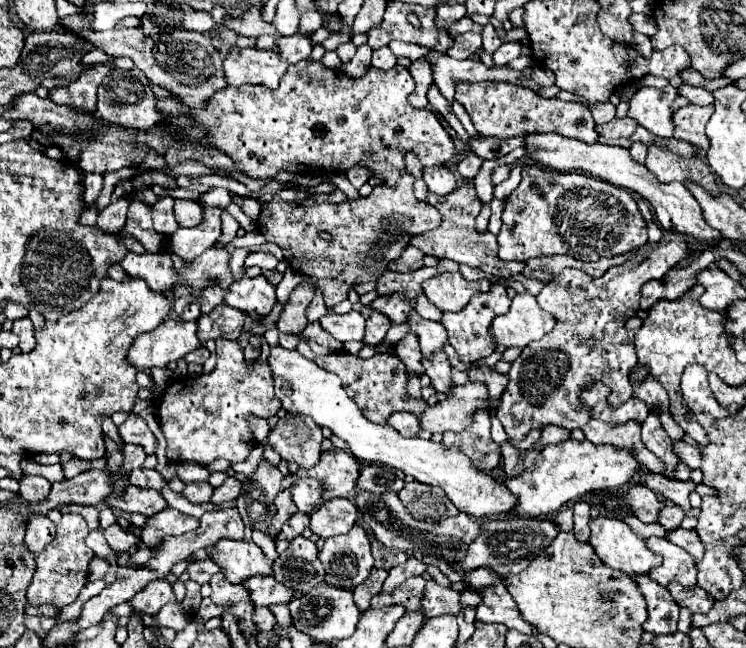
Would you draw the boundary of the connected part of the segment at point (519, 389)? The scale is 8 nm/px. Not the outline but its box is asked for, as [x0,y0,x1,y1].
[496,233,688,441]

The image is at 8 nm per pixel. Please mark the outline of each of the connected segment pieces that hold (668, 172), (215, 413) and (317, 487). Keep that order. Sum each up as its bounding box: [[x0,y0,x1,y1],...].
[[646,143,720,193],[156,339,282,465],[292,477,324,513]]

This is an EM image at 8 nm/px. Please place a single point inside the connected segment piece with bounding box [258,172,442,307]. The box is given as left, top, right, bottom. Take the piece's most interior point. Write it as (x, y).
(331, 243)

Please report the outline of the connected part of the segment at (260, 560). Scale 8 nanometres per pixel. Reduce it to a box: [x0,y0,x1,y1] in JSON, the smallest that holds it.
[208,539,272,583]

